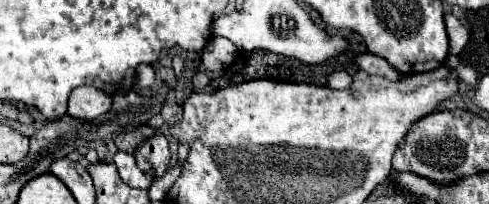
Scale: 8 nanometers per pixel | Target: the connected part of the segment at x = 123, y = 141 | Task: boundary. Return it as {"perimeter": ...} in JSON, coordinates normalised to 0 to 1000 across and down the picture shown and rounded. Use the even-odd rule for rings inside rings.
{"perimeter":[[[286,613],[286,623],[274,623],[266,642],[249,642],[245,662],[237,662],[237,711],[245,740],[254,750],[274,750],[274,730],[303,672],[311,662],[315,632],[307,613]]]}

